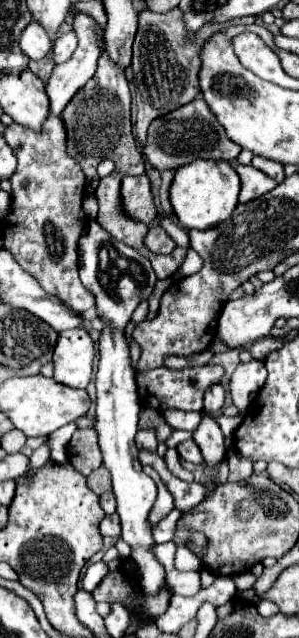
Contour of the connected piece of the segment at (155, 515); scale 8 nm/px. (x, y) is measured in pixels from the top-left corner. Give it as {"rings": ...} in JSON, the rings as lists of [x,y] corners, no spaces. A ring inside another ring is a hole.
{"rings":[[[145,467],[145,473],[147,473],[147,475],[151,475],[151,477],[155,479],[157,487],[159,487],[157,501],[155,501],[155,505],[153,505],[151,513],[149,513],[149,519],[151,519],[151,523],[155,525],[155,523],[159,523],[163,517],[167,517],[167,515],[169,515],[169,511],[171,511],[175,505],[173,505],[173,495],[169,493],[167,485],[161,481],[161,477],[157,475],[157,471],[155,471],[153,467]]]}

